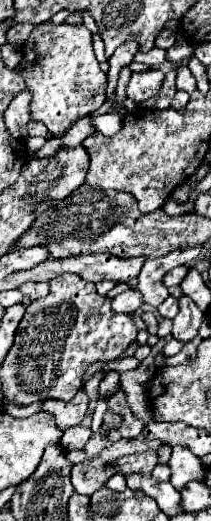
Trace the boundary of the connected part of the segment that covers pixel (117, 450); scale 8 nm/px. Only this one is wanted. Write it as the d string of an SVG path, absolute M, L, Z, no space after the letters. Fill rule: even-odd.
M143 435L135 439L121 439L107 449L103 449L99 455L73 465L71 471L71 483L77 493L91 497L97 489L101 489L113 475L115 475L115 461L123 455L143 453L143 451L157 451L161 447L159 441L149 441Z

